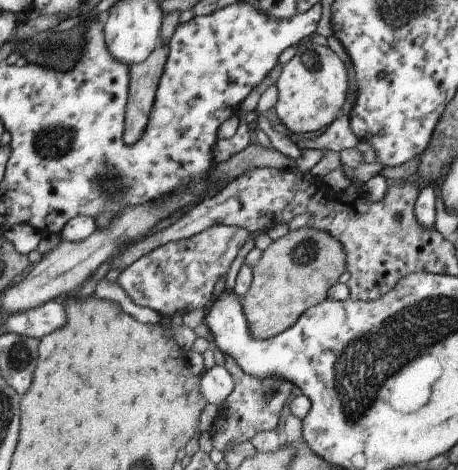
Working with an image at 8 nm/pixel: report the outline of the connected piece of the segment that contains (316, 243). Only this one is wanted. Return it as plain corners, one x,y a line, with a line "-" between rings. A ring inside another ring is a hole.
297,228
273,240
261,252
260,258
251,268
251,283
246,293
240,299
242,314
251,337
258,340
273,337
295,323
307,308
321,303
326,298
327,290
339,279
345,271
344,253
336,239
328,233
311,228

